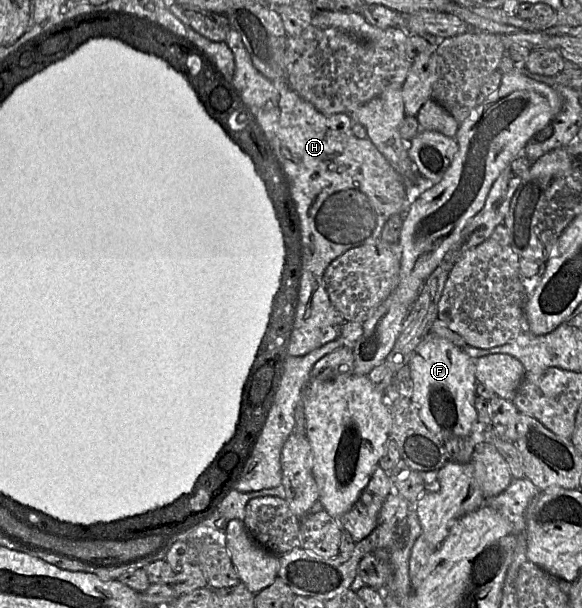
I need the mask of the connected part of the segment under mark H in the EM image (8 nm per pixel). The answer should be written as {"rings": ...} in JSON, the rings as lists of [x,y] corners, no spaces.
{"rings":[[[230,27],[227,33],[225,42],[233,52],[235,59],[235,73],[233,77],[234,86],[240,91],[245,102],[248,103],[251,110],[257,117],[260,125],[262,126],[270,144],[274,148],[279,160],[282,162],[286,173],[289,176],[292,195],[296,203],[297,211],[300,216],[302,226],[302,242],[304,247],[304,260],[303,269],[300,282],[299,302],[296,314],[296,321],[292,331],[290,344],[288,347],[288,355],[290,356],[303,356],[316,348],[319,348],[327,342],[333,341],[340,337],[341,327],[346,321],[342,314],[335,308],[330,301],[326,286],[323,279],[323,274],[328,265],[337,257],[346,251],[359,247],[362,245],[374,243],[381,239],[382,229],[387,220],[395,214],[404,214],[412,200],[412,193],[409,188],[404,184],[400,175],[392,168],[386,158],[378,151],[374,144],[368,139],[358,139],[354,136],[351,130],[352,117],[346,113],[336,113],[326,115],[315,108],[313,104],[301,98],[295,91],[293,91],[287,81],[273,81],[265,77],[253,64],[250,55],[245,48],[243,41],[238,32]]]}

